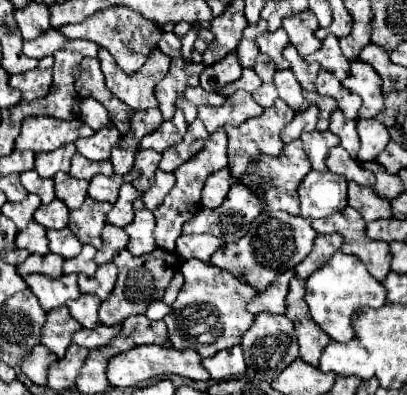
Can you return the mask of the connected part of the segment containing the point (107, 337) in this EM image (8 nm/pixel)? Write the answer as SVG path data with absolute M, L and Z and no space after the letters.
M100 323L96 329L80 329L74 337L74 343L88 349L98 349L98 347L110 345L116 335L120 335L120 325L108 327Z

